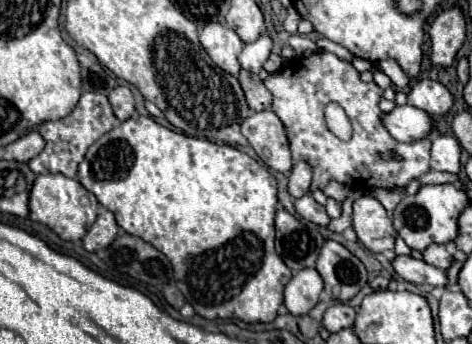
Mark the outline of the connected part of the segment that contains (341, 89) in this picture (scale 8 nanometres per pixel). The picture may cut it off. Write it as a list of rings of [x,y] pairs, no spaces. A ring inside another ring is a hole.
[[[317,51],[309,57],[295,57],[281,71],[265,79],[265,87],[273,95],[271,111],[285,125],[289,147],[295,161],[305,161],[313,169],[311,191],[323,189],[329,181],[339,181],[351,189],[369,191],[373,187],[383,189],[405,189],[411,179],[421,177],[429,171],[429,149],[431,139],[415,143],[401,143],[393,139],[381,123],[379,101],[383,89],[377,83],[363,83],[359,71],[337,55]],[[327,103],[339,103],[353,125],[349,141],[337,139],[325,123],[323,109]]]

